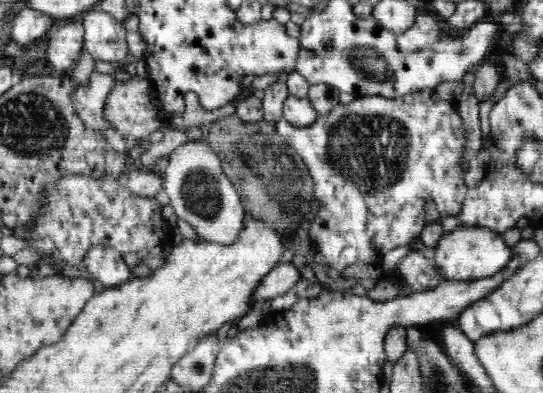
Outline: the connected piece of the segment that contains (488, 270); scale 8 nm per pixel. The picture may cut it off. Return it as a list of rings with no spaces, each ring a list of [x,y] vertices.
[[[486,227],[457,228],[451,234],[442,236],[435,250],[435,260],[447,281],[472,282],[491,278],[503,270],[503,266],[507,266],[511,256],[512,248],[503,240],[502,235],[497,236],[497,233]]]

